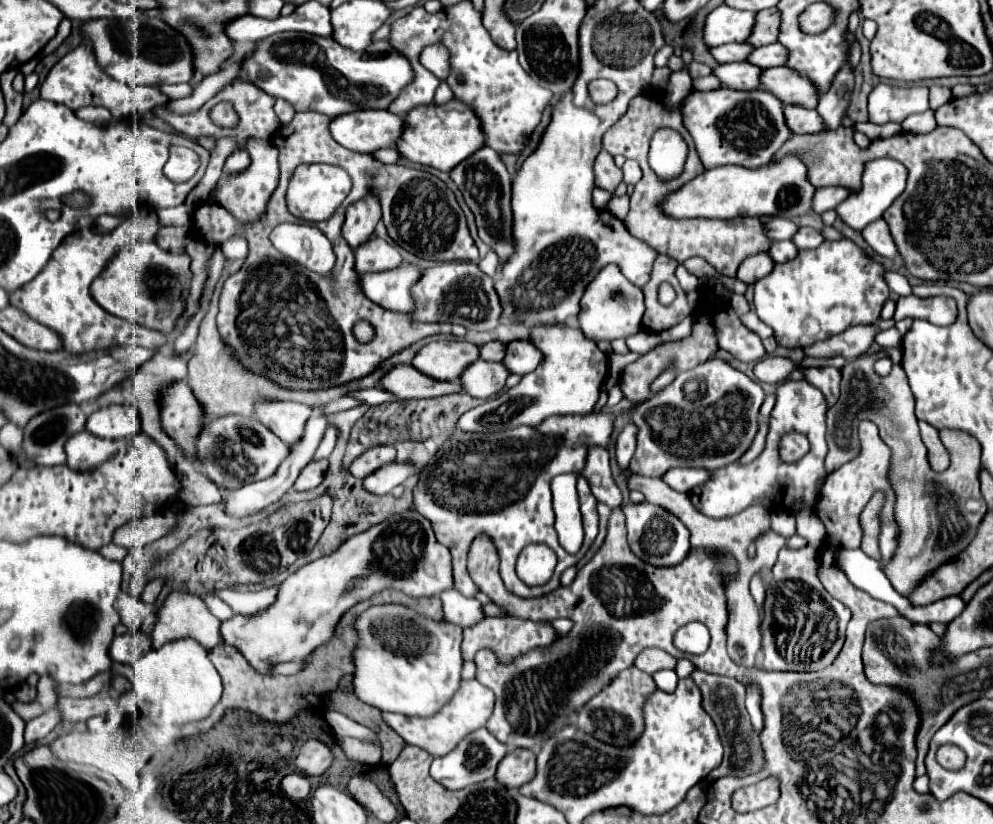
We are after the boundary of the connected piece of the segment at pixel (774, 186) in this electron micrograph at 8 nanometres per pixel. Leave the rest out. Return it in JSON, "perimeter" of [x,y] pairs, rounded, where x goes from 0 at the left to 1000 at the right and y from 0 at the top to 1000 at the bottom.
{"perimeter":[[[793,189],[787,197],[766,201],[760,206],[748,201],[722,201],[710,206],[682,233],[674,235],[666,245],[666,255],[680,267],[686,265],[740,265],[740,262],[787,262],[801,265],[817,255],[821,226],[813,218],[813,201]]]}

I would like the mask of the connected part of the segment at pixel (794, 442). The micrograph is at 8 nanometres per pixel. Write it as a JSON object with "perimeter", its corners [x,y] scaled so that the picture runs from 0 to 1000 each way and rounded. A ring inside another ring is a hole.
{"perimeter":[[[797,524],[791,527],[784,536],[784,553],[792,562],[800,562],[807,557],[816,546],[816,538],[811,527]]]}

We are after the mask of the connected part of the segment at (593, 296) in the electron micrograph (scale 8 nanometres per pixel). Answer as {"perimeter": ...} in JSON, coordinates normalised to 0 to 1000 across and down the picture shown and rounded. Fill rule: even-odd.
{"perimeter":[[[613,320],[609,323],[597,342],[591,347],[587,362],[585,362],[585,379],[583,379],[583,393],[591,410],[595,413],[619,413],[619,410],[631,410],[646,398],[646,386],[650,379],[648,369],[648,354],[639,345],[635,345],[623,328],[623,323]]]}

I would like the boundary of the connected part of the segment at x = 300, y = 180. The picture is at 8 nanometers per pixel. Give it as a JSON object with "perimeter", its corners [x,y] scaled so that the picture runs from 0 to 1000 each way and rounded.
{"perimeter":[[[303,199],[297,205],[297,211],[291,221],[289,252],[295,262],[303,267],[323,269],[333,265],[333,260],[343,250],[351,231],[353,231],[353,216],[345,204],[330,199]]]}

